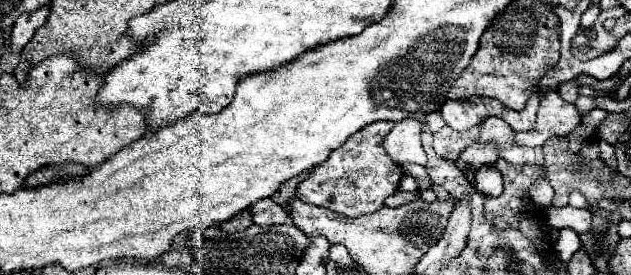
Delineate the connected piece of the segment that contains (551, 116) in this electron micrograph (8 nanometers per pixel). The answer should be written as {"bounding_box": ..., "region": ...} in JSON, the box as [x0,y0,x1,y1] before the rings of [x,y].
{"bounding_box":[517,92,581,146],"region":[[[547,92],[539,104],[539,116],[533,132],[519,132],[517,140],[521,146],[543,146],[553,136],[571,134],[581,122],[581,114],[575,104],[561,100],[557,92]]]}

